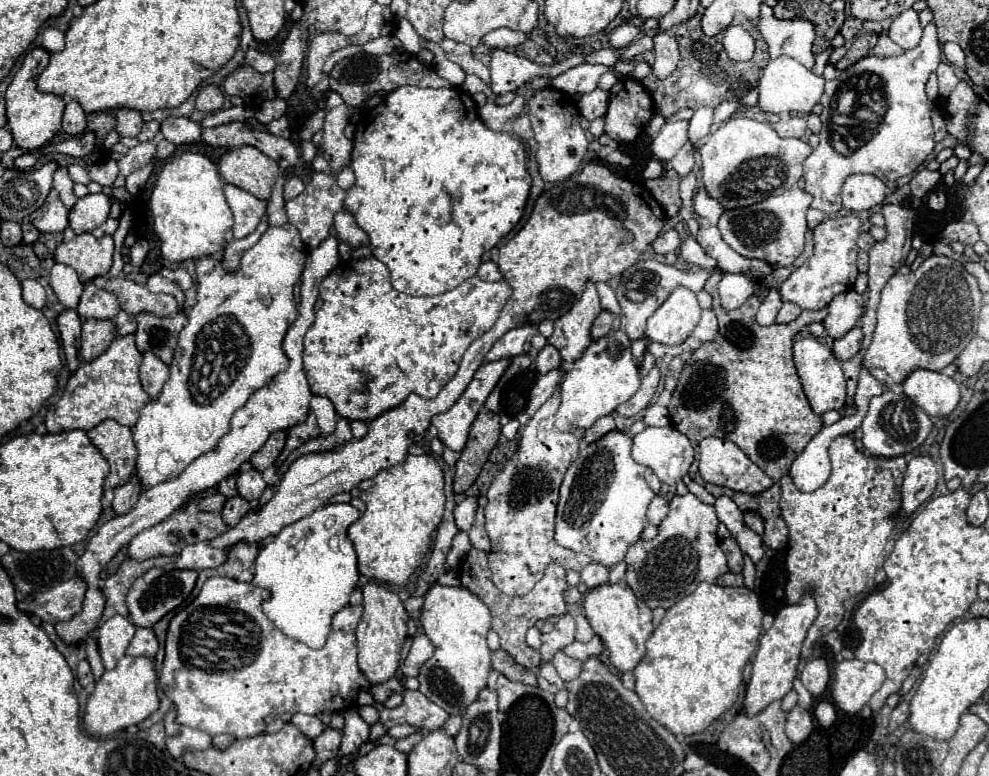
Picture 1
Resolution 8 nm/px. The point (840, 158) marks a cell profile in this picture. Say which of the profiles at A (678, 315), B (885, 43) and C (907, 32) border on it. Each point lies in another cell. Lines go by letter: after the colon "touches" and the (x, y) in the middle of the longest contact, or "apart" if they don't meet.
A: apart
B: touches (881, 56)
C: touches (918, 41)

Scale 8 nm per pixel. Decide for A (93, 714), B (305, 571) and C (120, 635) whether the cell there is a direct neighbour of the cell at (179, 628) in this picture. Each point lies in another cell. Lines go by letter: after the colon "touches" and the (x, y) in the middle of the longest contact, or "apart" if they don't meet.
A: touches (157, 682)
B: touches (282, 630)
C: apart

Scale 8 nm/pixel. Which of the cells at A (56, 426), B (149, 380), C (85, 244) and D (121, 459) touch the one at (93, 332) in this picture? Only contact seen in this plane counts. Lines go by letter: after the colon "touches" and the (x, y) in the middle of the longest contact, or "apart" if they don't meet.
A: touches (100, 354)
B: apart
C: apart
D: apart

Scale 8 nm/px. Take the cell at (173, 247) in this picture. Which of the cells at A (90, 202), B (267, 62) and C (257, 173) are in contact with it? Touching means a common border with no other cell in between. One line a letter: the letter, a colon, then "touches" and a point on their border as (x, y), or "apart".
A: apart
B: apart
C: touches (218, 172)

